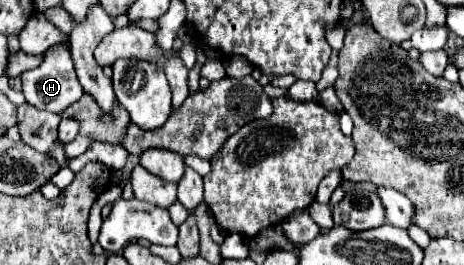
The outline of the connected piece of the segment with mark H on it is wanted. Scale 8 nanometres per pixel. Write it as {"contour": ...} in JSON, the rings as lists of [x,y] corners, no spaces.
{"contour":[[[54,45],[46,51],[42,65],[38,65],[36,69],[30,69],[26,73],[22,73],[22,85],[24,85],[24,97],[30,105],[34,105],[36,109],[46,109],[50,113],[62,113],[66,107],[70,107],[72,103],[76,103],[84,93],[82,87],[76,79],[74,73],[74,65],[70,59],[70,51],[66,45]]]}

